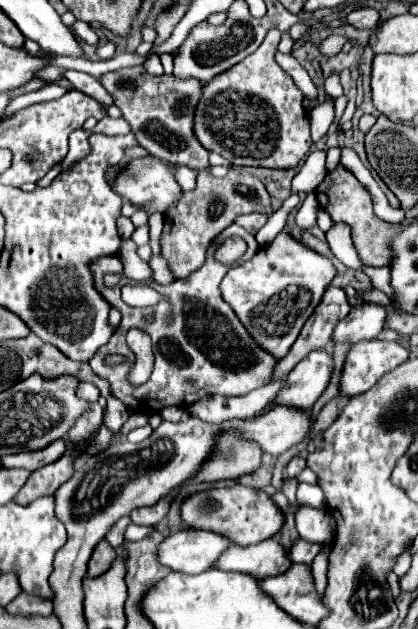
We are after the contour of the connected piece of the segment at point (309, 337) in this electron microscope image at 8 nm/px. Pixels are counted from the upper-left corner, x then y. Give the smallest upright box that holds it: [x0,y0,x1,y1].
[273,286,351,380]

